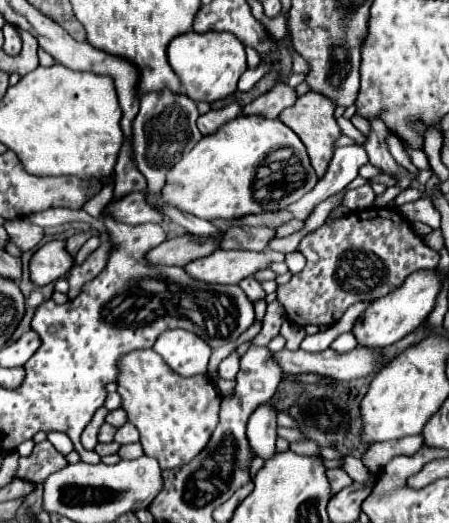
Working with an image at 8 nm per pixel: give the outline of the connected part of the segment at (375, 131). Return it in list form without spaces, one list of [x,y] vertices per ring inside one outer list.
[[[370,117],[368,121],[370,121],[370,133],[366,135],[364,149],[366,149],[368,157],[370,157],[370,163],[380,167],[386,173],[394,173],[396,179],[398,179],[398,185],[402,189],[406,189],[410,185],[410,175],[408,175],[408,171],[404,167],[400,167],[392,159],[392,155],[388,151],[388,145],[386,145],[386,137],[390,135],[390,129],[386,127],[386,123],[380,117]]]

